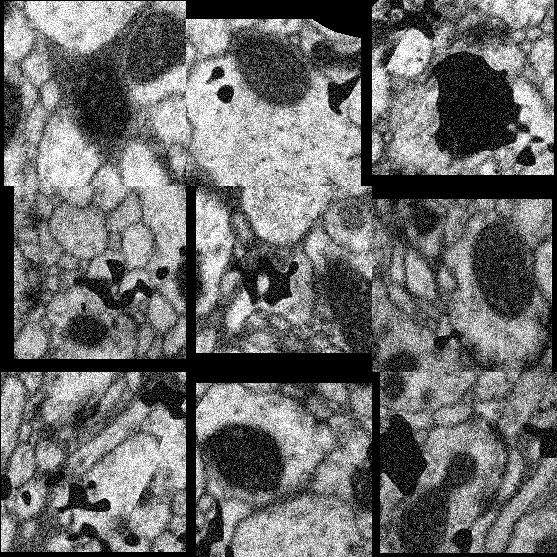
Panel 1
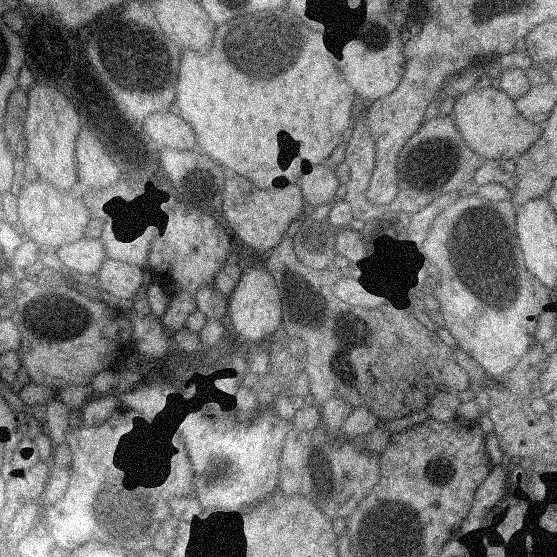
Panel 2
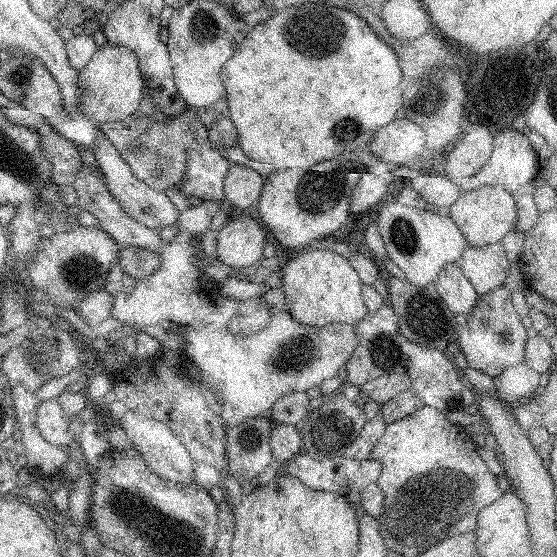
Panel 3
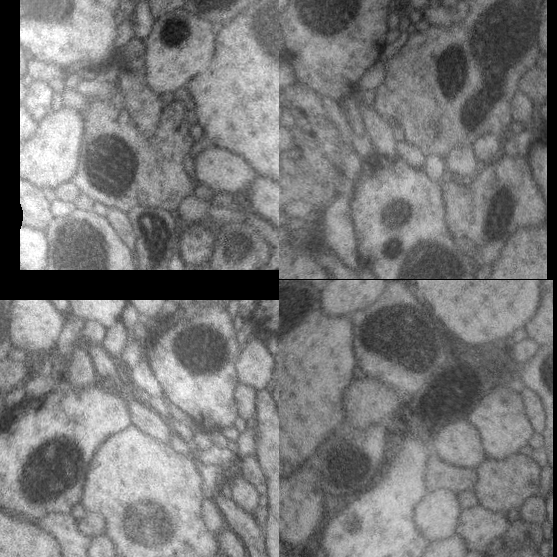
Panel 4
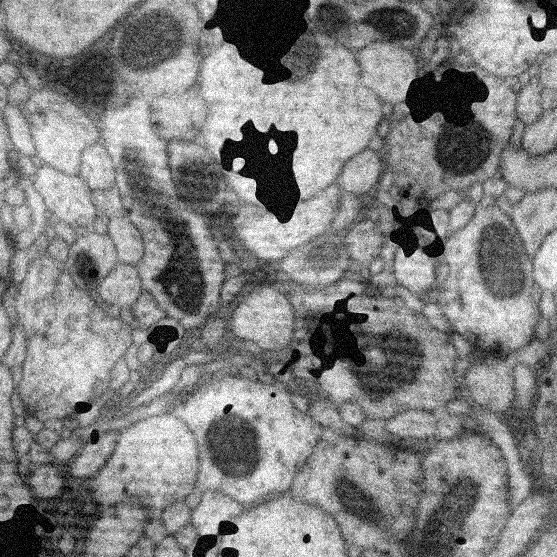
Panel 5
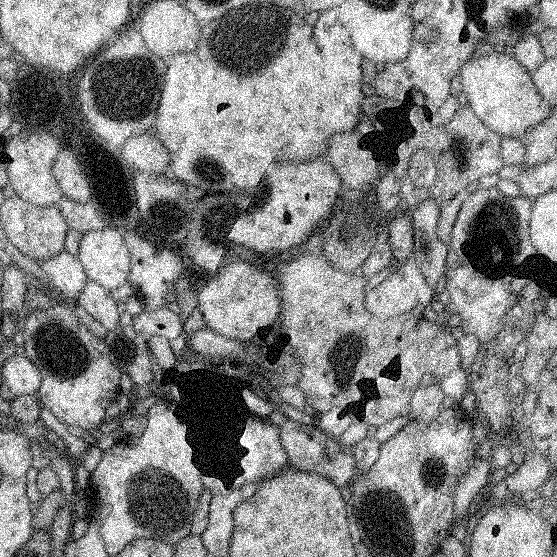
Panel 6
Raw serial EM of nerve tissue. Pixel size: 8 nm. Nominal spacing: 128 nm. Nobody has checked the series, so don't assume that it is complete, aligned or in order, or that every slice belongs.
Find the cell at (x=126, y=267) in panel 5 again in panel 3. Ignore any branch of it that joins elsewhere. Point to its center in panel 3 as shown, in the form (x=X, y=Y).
(x=454, y=289)

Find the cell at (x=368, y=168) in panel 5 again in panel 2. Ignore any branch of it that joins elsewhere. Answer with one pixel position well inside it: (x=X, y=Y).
(x=319, y=185)

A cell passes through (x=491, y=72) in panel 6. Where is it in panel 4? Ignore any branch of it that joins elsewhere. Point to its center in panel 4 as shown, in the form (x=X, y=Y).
(x=47, y=161)

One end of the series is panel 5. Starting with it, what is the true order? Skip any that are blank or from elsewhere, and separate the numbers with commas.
5, 1, 4, 2, 6, 3

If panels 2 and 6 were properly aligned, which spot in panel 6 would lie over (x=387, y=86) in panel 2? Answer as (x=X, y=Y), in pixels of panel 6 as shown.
(x=403, y=54)

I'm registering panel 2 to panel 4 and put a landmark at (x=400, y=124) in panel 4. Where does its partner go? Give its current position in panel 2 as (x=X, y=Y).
(x=437, y=390)

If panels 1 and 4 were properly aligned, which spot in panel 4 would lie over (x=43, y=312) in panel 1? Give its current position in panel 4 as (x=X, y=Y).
(x=244, y=326)

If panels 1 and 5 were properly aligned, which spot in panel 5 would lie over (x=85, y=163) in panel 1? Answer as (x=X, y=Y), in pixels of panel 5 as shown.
(x=76, y=132)

